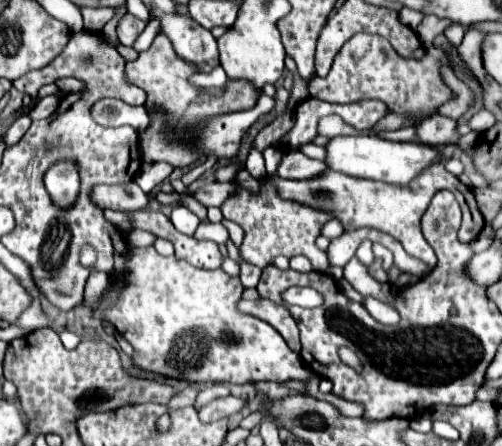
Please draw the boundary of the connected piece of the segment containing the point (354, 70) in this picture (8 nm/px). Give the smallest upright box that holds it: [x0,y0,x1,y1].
[310,33,452,123]

